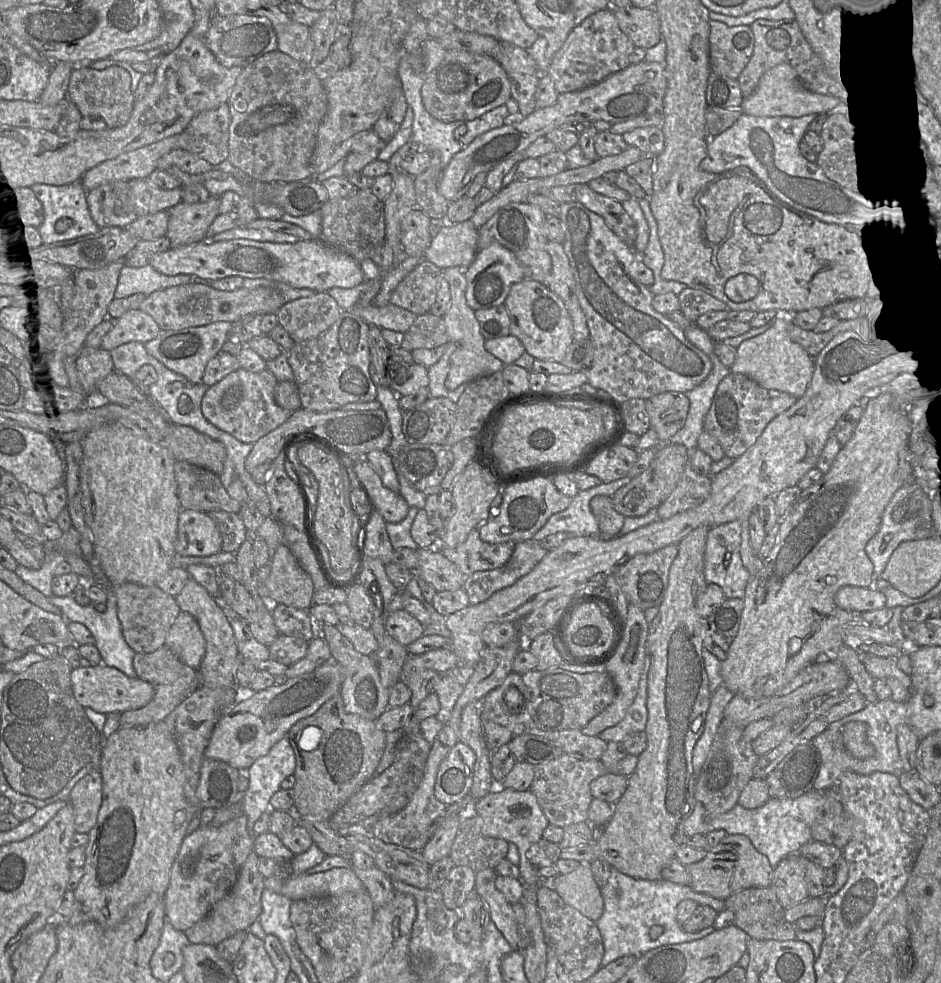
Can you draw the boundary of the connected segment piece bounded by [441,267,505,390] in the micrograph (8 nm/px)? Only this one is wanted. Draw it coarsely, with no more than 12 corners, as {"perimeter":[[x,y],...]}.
{"perimeter":[[460,267],[442,275],[450,288],[443,315],[456,344],[446,389],[502,371],[485,350],[474,310],[467,304]]}

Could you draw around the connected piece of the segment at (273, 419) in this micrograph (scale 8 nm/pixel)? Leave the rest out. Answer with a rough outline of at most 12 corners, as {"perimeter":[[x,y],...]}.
{"perimeter":[[240,367],[207,389],[202,413],[255,443],[292,413],[267,368]]}

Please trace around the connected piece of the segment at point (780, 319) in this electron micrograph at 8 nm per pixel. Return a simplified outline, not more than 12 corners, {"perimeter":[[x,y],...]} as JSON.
{"perimeter":[[792,315],[736,348],[731,372],[803,396],[815,358],[789,337]]}

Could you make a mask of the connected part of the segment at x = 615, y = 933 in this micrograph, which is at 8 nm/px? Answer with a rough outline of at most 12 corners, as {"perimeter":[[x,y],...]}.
{"perimeter":[[613,867],[595,923],[601,967],[624,956],[699,940],[685,932],[683,900],[717,913],[725,901]]}

